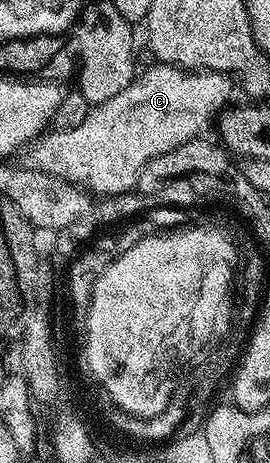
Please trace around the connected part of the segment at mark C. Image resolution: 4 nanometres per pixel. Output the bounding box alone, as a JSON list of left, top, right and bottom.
[20,63,232,197]

